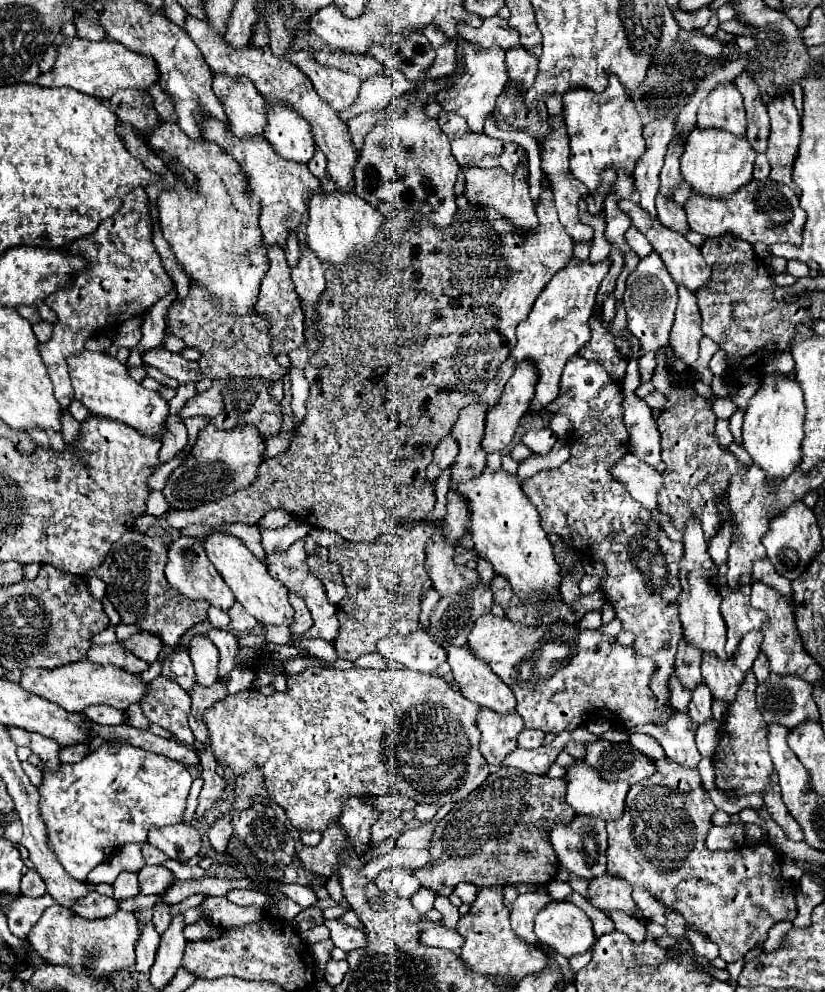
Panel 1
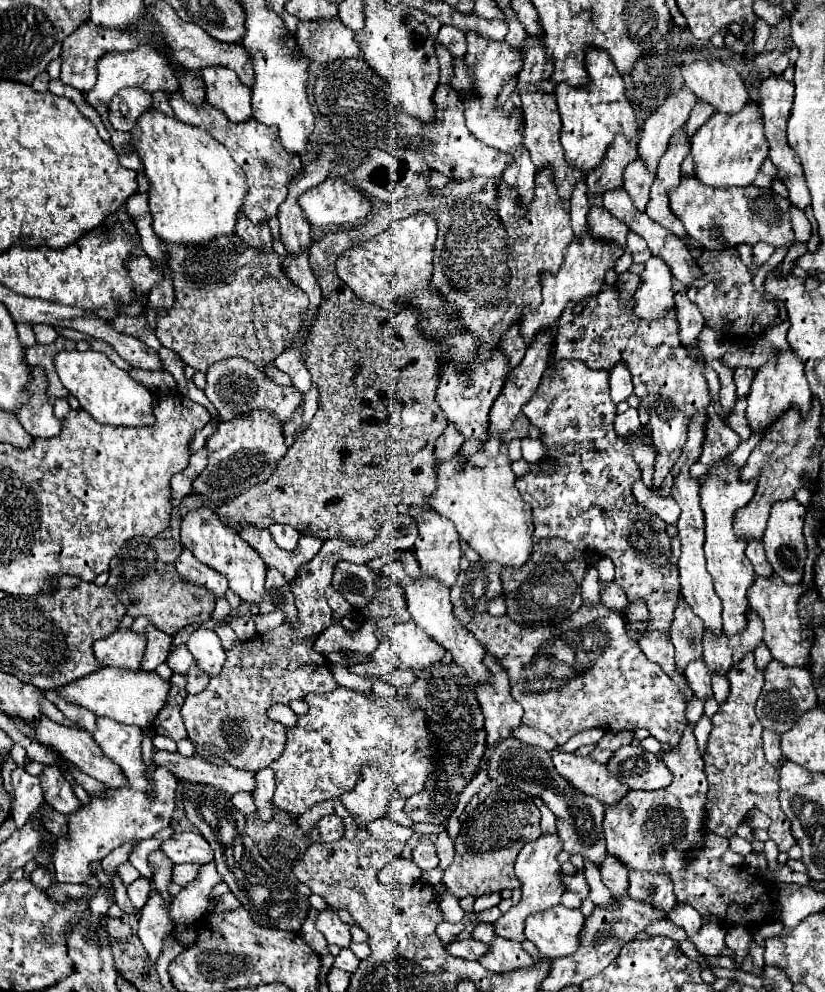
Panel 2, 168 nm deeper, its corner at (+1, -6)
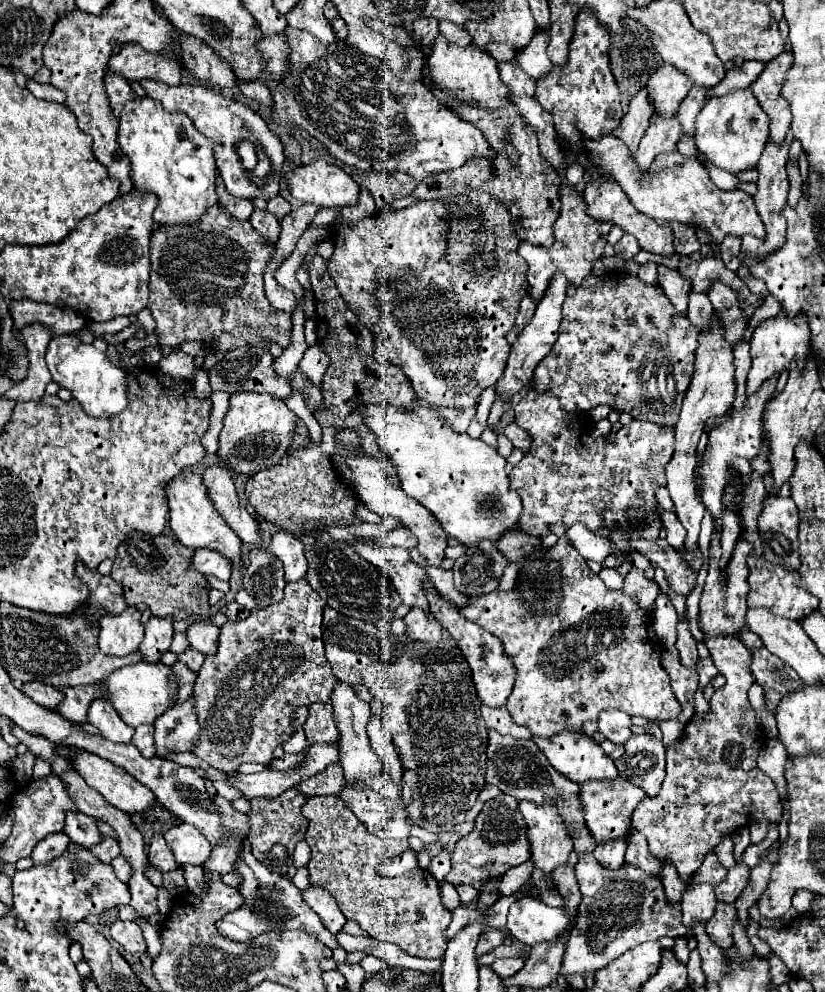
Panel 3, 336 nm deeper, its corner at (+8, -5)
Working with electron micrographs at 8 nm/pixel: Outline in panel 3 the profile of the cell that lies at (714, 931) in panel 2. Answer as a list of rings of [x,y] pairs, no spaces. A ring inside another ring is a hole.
[[[696,884],[694,888],[686,890],[682,896],[682,910],[684,910],[684,924],[688,928],[692,928],[694,920],[702,920],[708,922],[714,906],[716,906],[716,896],[714,896],[714,888],[708,884]]]

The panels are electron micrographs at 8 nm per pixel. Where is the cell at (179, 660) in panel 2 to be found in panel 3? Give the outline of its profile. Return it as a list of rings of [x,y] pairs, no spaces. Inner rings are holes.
[[[176,632],[176,634],[174,634],[174,640],[172,640],[172,646],[170,646],[170,652],[180,654],[180,652],[184,652],[188,646],[190,646],[190,644],[188,644],[186,634],[184,634],[184,632]]]

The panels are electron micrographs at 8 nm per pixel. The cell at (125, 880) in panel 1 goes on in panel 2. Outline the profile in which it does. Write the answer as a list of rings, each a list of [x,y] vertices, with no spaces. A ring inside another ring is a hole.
[[[129,861],[117,867],[117,875],[119,875],[119,879],[123,881],[123,885],[125,885],[125,887],[127,887],[127,885],[131,885],[135,879],[139,879],[139,871],[137,871]]]

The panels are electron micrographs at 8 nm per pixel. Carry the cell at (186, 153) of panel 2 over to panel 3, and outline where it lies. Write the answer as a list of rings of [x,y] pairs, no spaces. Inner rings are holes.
[[[144,96],[128,100],[120,112],[120,128],[118,128],[118,142],[122,152],[130,160],[130,178],[138,190],[150,190],[158,196],[158,206],[154,210],[156,224],[188,224],[198,222],[204,214],[204,208],[214,206],[216,198],[216,160],[212,142],[200,134],[192,120],[182,112],[166,112],[160,102]]]

